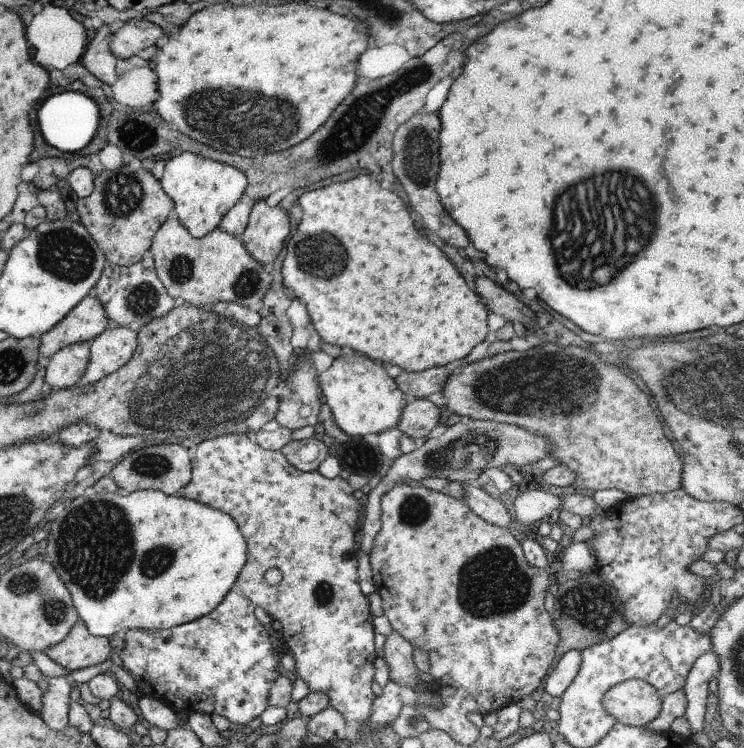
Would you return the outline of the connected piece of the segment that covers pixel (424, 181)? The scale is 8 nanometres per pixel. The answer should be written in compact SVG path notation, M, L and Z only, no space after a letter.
M415 110L405 122L401 122L391 136L391 172L393 176L401 182L411 210L415 210L421 218L425 216L425 226L431 228L431 232L439 238L439 242L447 242L451 248L465 248L467 238L465 232L447 216L447 212L441 206L441 200L437 196L435 184L437 184L437 174L439 174L439 142L437 142L437 132L439 132L439 118L437 112L425 114Z

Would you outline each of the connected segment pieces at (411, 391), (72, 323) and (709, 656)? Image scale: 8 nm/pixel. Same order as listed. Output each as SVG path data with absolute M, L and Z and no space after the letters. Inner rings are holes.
M427 368L419 372L399 372L393 380L403 394L425 400L425 396L441 390L445 376L447 368Z
M87 294L53 328L49 328L43 336L39 336L41 354L49 358L55 350L59 350L65 344L89 342L97 334L101 334L105 326L107 316L103 306L93 294Z
M707 652L695 660L691 666L691 672L685 682L685 698L687 698L687 710L685 720L691 726L691 732L703 732L701 724L705 718L705 702L707 702L707 686L711 680L717 680L719 674L719 656L715 652Z

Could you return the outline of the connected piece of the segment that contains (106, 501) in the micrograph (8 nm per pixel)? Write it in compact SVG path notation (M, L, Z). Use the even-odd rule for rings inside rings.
M91 488L83 496L69 500L51 522L47 548L49 564L63 580L71 596L73 610L93 638L111 638L125 630L167 630L171 626L199 620L213 612L227 592L237 590L237 576L247 562L247 544L235 520L185 496L165 496L159 490L137 490L125 496L97 494ZM81 542L81 576L79 576Z

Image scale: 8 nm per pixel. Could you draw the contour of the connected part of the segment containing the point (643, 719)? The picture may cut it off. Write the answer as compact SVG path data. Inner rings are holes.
M627 680L609 688L603 696L603 708L623 726L643 728L661 712L663 698L643 680Z

